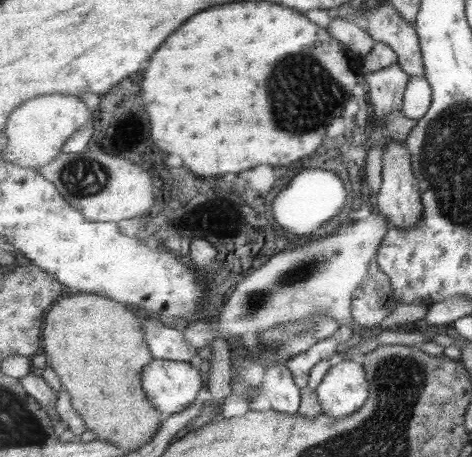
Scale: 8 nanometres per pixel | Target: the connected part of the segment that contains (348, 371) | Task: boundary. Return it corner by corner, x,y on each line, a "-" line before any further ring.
336,360
334,367
327,373
323,382
316,388
322,412
342,419
355,414
370,398
370,381
361,360

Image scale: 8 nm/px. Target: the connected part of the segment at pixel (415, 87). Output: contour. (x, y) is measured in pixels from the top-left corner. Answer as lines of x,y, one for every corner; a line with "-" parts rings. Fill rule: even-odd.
425,76
411,77
400,111
406,118
420,121
431,108
432,94
431,83

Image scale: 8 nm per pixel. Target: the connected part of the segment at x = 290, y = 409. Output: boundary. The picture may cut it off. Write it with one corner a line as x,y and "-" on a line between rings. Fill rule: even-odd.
286,362
264,368
261,393
270,401
273,410
292,415
298,413
302,392

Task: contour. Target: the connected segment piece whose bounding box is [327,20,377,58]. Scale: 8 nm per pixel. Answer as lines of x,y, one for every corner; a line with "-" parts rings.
331,20
327,28
331,36
342,42
355,55
366,58
376,46
374,38
359,23
349,20

